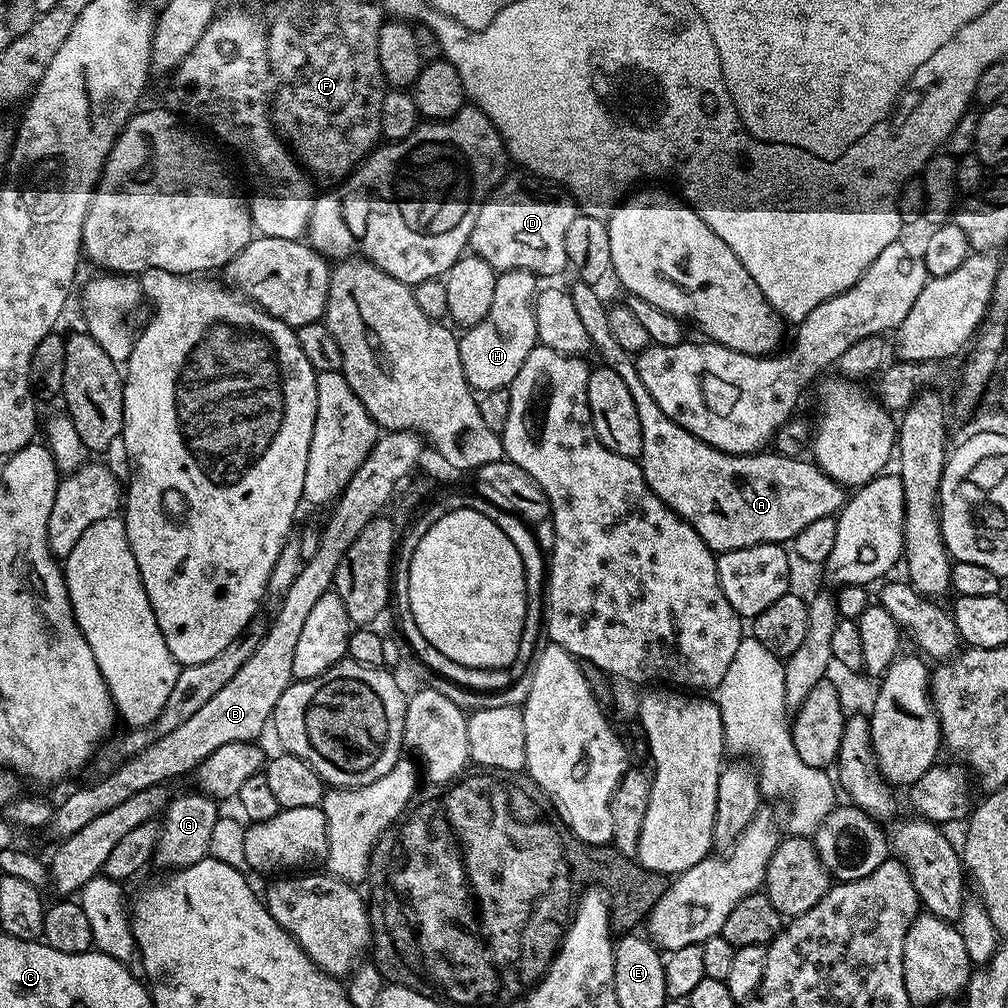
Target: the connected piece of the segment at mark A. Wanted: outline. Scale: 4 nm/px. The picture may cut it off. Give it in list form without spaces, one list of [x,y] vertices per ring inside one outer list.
[[[576,280],[573,285],[567,291],[574,302],[574,310],[582,321],[582,330],[586,330],[592,348],[600,351],[600,356],[604,359],[601,361],[612,368],[614,374],[622,378],[622,382],[626,382],[630,390],[630,398],[634,398],[634,406],[638,410],[638,422],[642,426],[642,446],[638,463],[650,490],[654,490],[654,494],[662,498],[667,508],[675,510],[700,535],[702,542],[706,542],[706,546],[713,554],[738,550],[755,544],[791,542],[806,526],[810,526],[810,522],[818,522],[818,518],[836,516],[839,513],[846,499],[845,485],[833,480],[819,464],[811,459],[808,461],[804,460],[805,458],[782,456],[772,450],[749,452],[747,456],[735,456],[729,452],[719,452],[717,448],[694,438],[694,434],[678,426],[678,422],[674,422],[656,405],[650,390],[642,386],[642,378],[636,369],[633,353],[622,350],[622,346],[618,346],[618,341],[614,339],[614,333],[610,330],[609,305],[604,304],[603,298],[596,293],[597,285],[587,284],[581,280]]]

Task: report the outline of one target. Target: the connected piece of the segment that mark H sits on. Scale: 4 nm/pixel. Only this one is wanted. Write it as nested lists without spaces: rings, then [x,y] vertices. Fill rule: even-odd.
[[[506,271],[497,275],[488,314],[459,337],[463,373],[473,391],[483,394],[511,387],[530,350],[537,347],[537,291],[538,278],[530,271]]]

